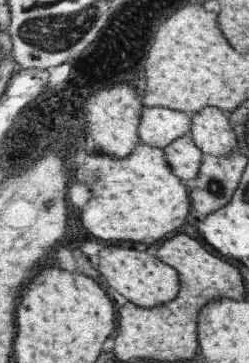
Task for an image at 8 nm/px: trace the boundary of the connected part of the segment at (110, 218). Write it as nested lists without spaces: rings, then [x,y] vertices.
[[[141,143],[137,144],[128,156],[112,158],[101,151],[89,153],[83,146],[78,145],[77,151],[73,149],[71,155],[81,155],[81,157],[73,157],[75,161],[69,161],[71,167],[69,171],[73,181],[85,183],[91,191],[91,199],[87,201],[85,207],[79,209],[81,211],[79,221],[95,237],[107,239],[113,244],[145,248],[156,241],[171,239],[173,235],[181,233],[183,224],[187,224],[187,214],[192,208],[189,185],[175,176],[161,148]]]

